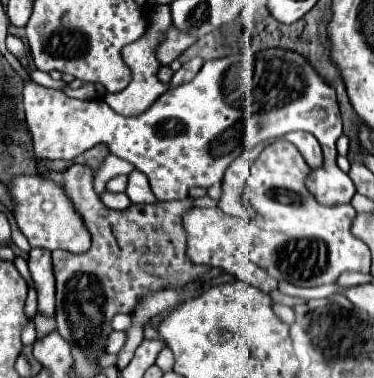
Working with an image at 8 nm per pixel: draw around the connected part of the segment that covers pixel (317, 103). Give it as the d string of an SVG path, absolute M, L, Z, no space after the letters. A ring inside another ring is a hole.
M272 48L272 50L258 52L252 58L228 56L228 58L204 62L204 66L200 68L194 80L170 88L146 112L134 118L116 114L112 108L108 108L108 104L102 98L92 98L92 100L68 98L62 90L44 88L32 80L24 82L22 98L26 110L26 124L34 142L36 158L72 160L74 156L80 156L82 152L98 144L104 144L110 150L110 154L128 160L130 164L136 166L136 170L146 174L150 188L158 200L184 200L188 196L188 190L194 186L212 186L222 182L228 164L236 160L244 148L252 150L252 146L292 130L304 130L314 134L324 150L324 164L316 170L310 170L306 178L308 192L320 204L324 206L348 204L356 192L348 174L340 170L336 164L336 140L342 136L342 118L336 102L336 92L332 92L332 86L328 86L312 70L312 66L304 56L290 50Z

